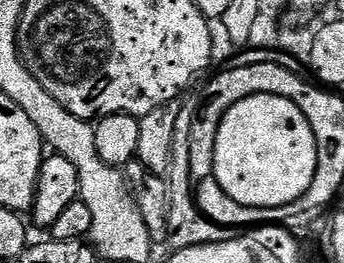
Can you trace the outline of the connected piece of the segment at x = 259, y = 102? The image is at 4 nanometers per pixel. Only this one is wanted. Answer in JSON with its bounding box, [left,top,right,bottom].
[212,95,317,209]

